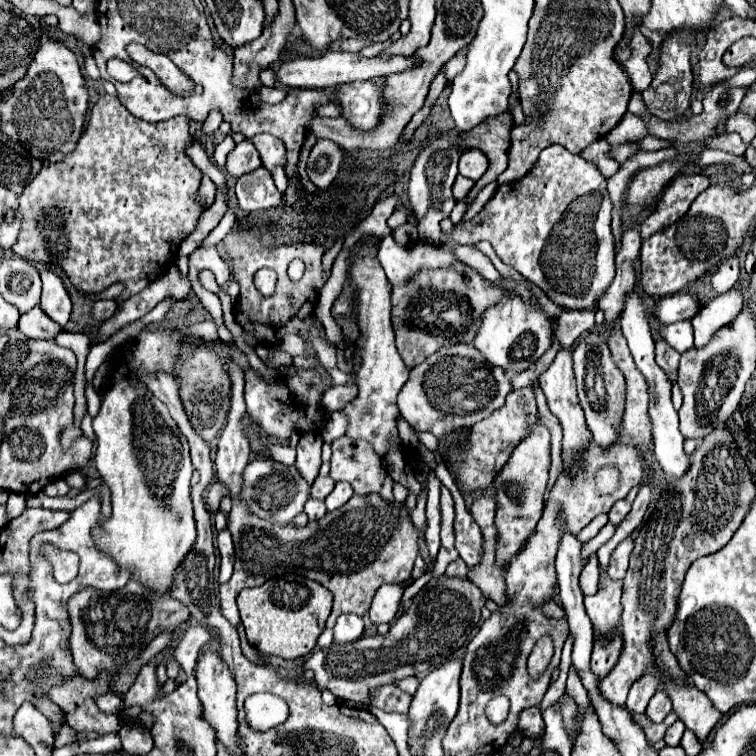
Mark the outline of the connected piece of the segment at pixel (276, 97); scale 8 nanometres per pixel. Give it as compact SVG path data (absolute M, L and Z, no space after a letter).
M260 88L258 94L260 94L260 98L264 102L276 104L276 102L282 102L288 96L288 90L282 90L282 88Z

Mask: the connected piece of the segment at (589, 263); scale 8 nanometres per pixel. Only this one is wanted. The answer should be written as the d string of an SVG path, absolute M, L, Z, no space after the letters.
M548 146L540 152L534 168L520 180L498 186L488 204L468 222L454 226L452 240L474 244L488 240L498 258L518 270L526 280L544 290L544 294L562 308L590 308L608 288L614 276L614 238L610 230L612 202L606 190L606 178L594 162L574 156L562 146Z

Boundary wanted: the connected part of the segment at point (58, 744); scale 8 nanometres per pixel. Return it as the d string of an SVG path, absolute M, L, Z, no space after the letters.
M64 724L56 736L56 742L54 742L54 748L62 748L64 744L72 744L76 740L76 730L72 730L68 724Z

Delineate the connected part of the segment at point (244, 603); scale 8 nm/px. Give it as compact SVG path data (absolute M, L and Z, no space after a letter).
M300 576L278 578L278 580L268 580L258 588L244 588L238 596L238 610L242 624L246 628L248 642L254 648L258 648L264 654L274 654L284 660L294 660L310 654L312 648L316 646L316 640L326 628L326 618L330 616L332 610L332 592L326 590L322 584L316 584L314 580L306 580Z

